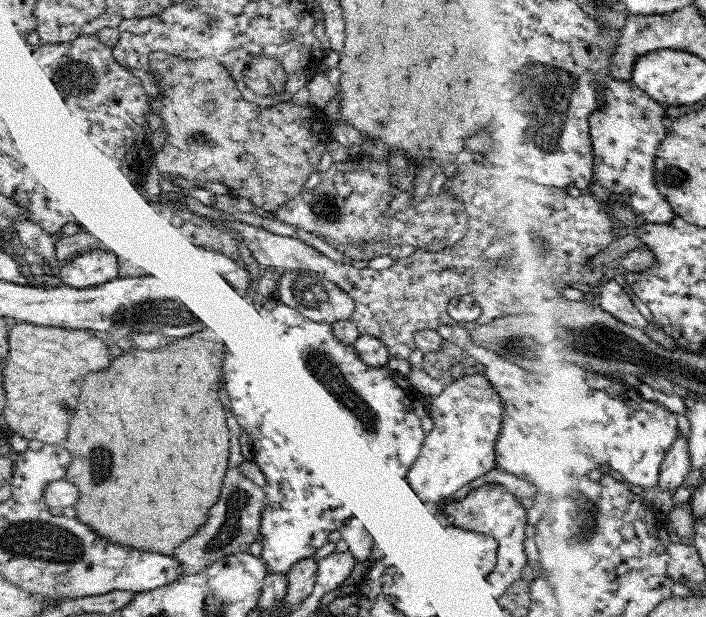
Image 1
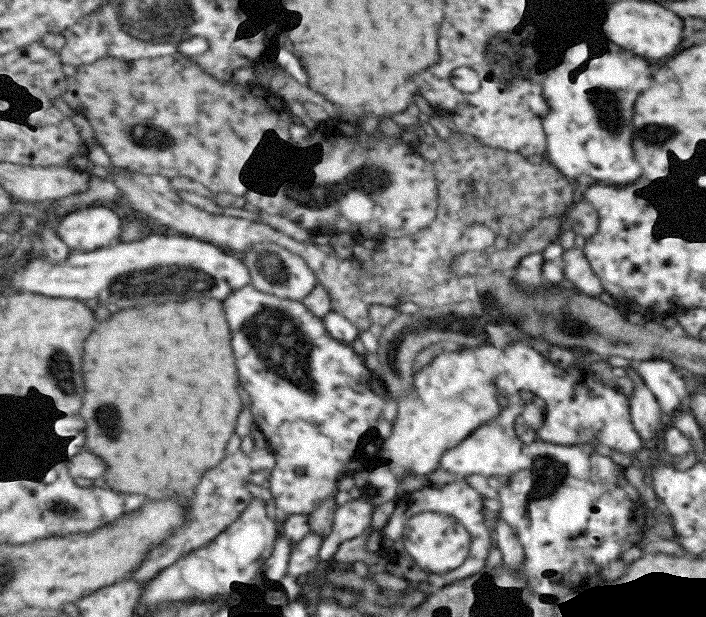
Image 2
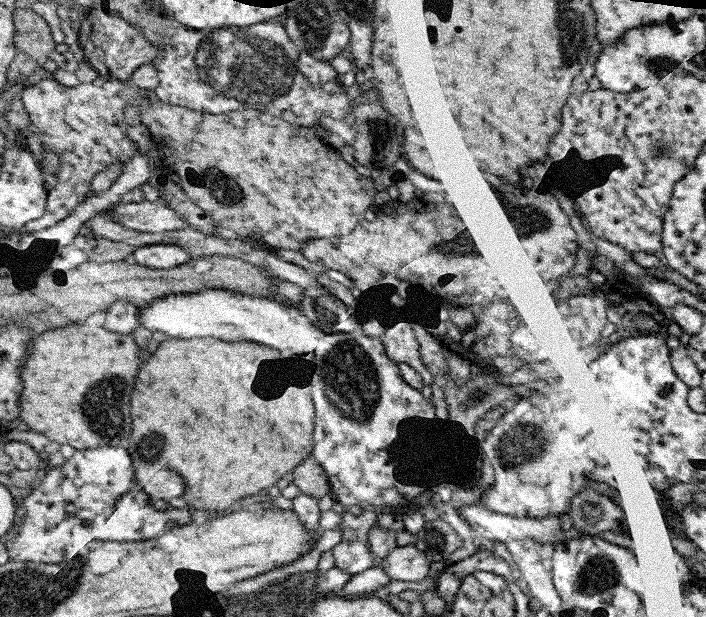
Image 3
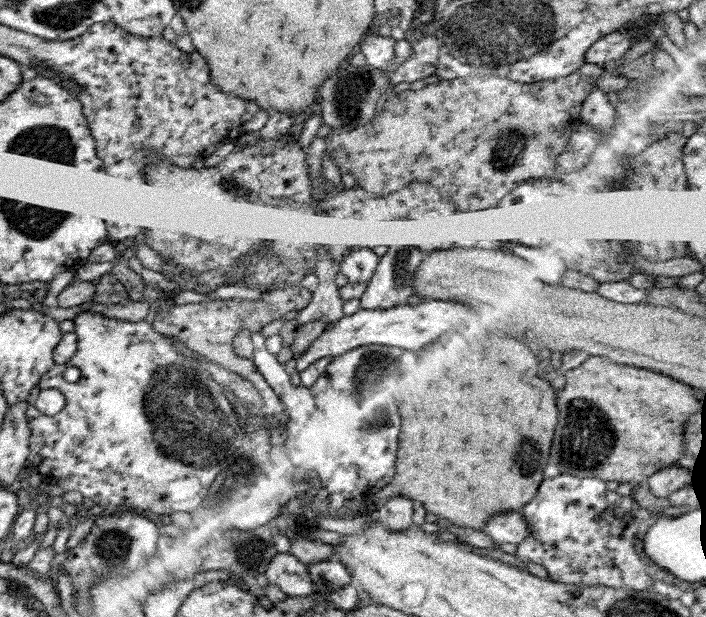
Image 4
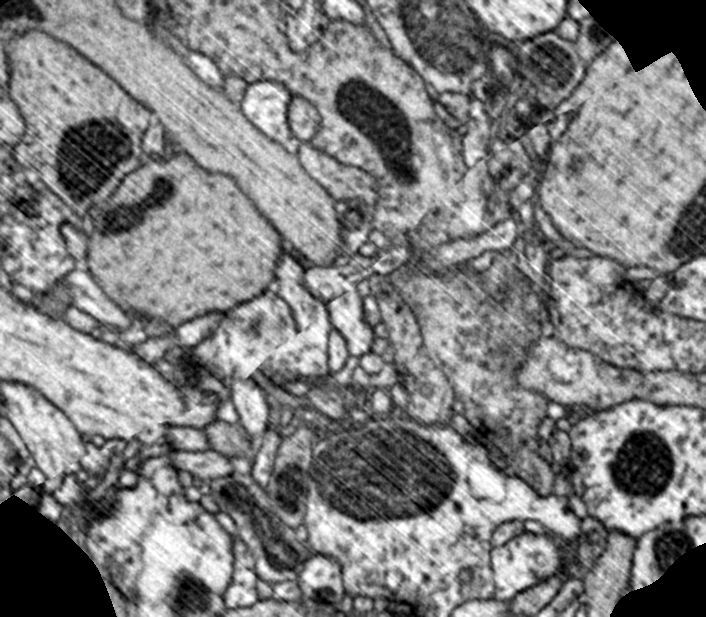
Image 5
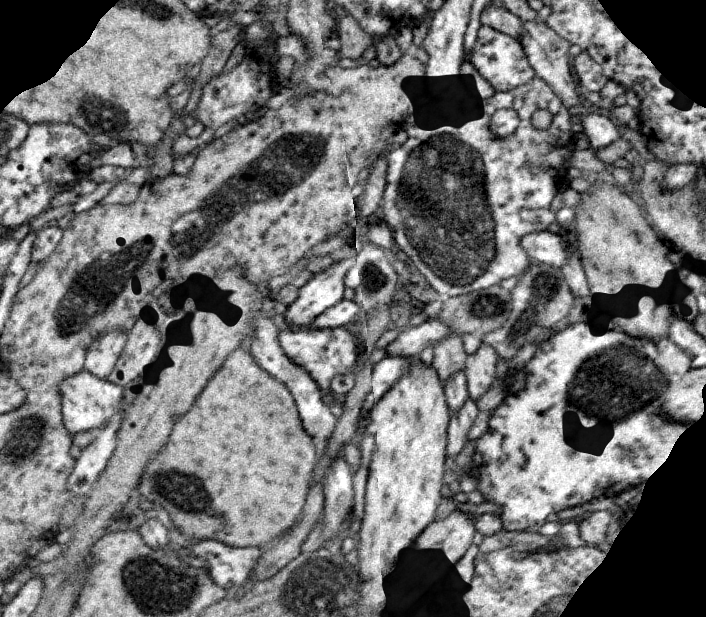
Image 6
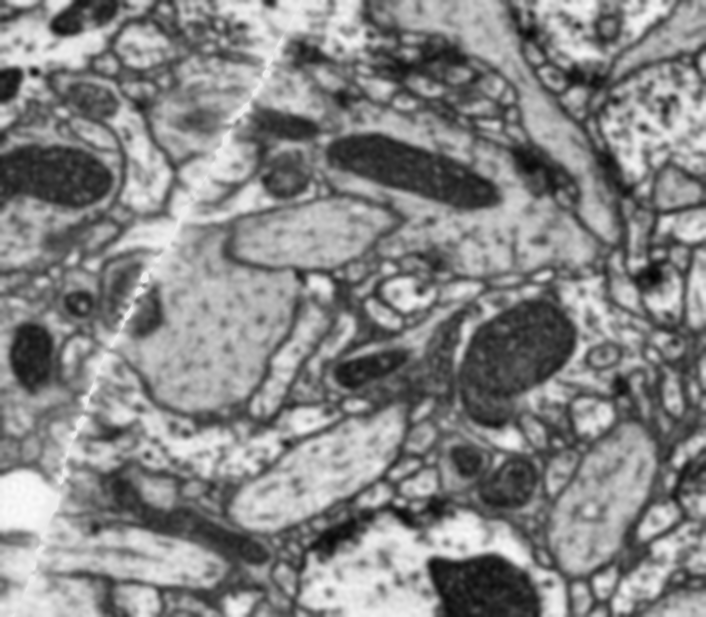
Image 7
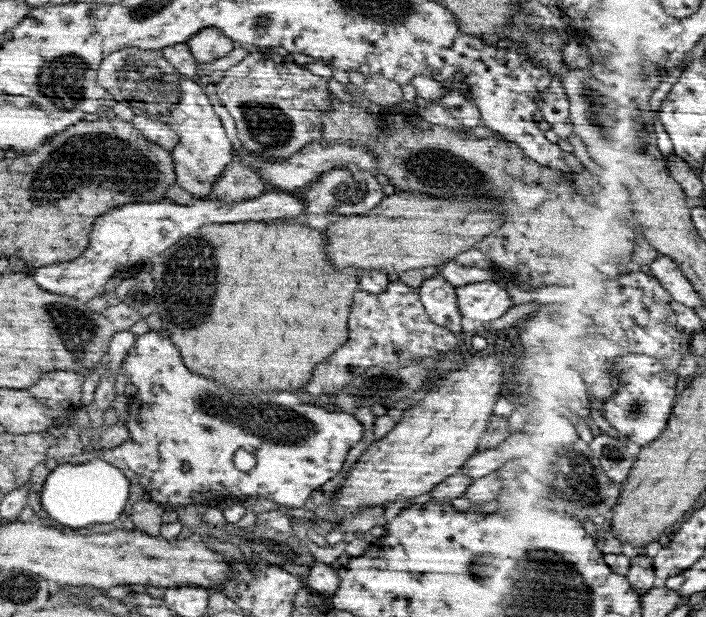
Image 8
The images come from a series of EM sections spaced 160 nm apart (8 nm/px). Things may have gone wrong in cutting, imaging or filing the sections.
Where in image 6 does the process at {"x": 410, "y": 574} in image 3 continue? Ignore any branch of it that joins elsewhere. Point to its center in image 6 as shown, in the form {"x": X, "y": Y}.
{"x": 481, "y": 366}

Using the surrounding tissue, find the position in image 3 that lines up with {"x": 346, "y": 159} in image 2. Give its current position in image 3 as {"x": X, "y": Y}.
{"x": 412, "y": 239}

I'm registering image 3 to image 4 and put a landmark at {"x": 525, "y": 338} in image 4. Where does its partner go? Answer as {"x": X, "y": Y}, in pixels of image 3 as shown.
{"x": 178, "y": 318}

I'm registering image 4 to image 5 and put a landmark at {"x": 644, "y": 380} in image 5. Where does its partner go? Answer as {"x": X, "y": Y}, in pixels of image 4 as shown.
{"x": 101, "y": 109}

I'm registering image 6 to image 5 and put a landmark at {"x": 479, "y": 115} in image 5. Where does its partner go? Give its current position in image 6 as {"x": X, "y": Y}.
{"x": 51, "y": 208}

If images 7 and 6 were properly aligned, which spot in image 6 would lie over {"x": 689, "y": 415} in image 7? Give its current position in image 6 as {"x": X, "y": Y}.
{"x": 606, "y": 108}

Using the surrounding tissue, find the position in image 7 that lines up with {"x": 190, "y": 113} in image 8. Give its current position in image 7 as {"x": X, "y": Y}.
{"x": 130, "y": 118}

